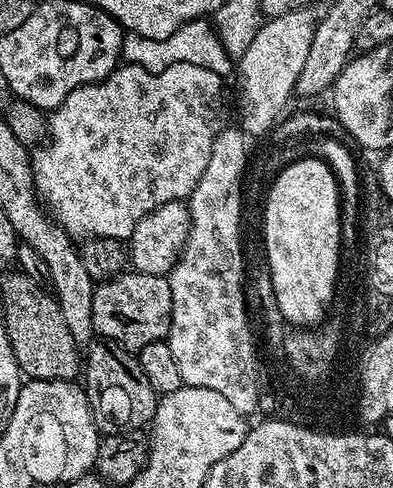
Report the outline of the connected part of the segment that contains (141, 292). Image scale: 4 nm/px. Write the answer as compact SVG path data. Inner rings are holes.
M125 271L109 281L99 282L92 290L93 334L129 351L138 351L146 347L146 343L165 340L171 318L172 296L167 276Z

